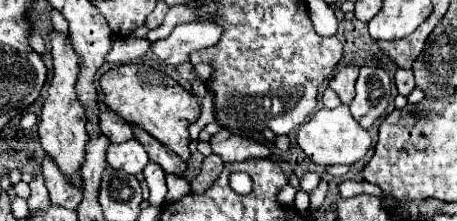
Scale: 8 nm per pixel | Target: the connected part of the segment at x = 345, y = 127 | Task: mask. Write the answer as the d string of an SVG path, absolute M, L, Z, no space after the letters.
M340 105L336 109L320 109L310 121L306 121L298 131L298 147L306 153L306 157L314 165L354 165L360 161L370 149L370 135L364 131L356 119L350 115L348 105Z

